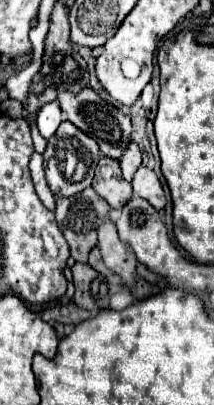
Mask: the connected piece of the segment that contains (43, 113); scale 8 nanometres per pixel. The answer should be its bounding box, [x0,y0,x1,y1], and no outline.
[37,101,61,139]

